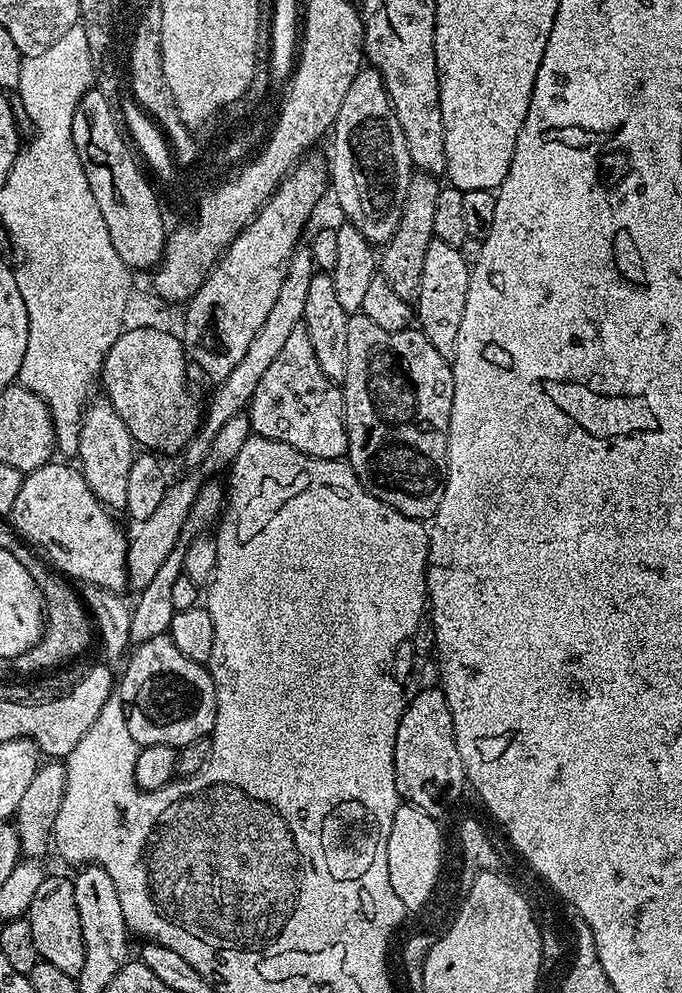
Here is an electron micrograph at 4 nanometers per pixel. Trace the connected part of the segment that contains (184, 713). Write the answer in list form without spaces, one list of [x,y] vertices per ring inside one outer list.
[[[167,634],[139,641],[124,666],[124,677],[118,680],[118,695],[128,719],[129,737],[137,745],[165,744],[178,750],[208,736],[216,727],[216,691],[212,675],[205,665],[180,653]]]

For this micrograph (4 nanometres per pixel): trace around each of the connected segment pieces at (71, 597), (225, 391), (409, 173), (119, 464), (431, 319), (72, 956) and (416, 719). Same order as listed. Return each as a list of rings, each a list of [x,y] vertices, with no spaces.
[[[48,567],[44,576],[36,583],[40,595],[44,597],[44,630],[40,633],[40,641],[22,656],[11,657],[10,664],[24,676],[32,676],[35,672],[52,672],[71,660],[76,660],[88,647],[94,644],[94,624],[90,613],[82,599],[81,593],[71,588],[73,585],[59,571]]]
[[[301,246],[297,248],[290,260],[286,279],[282,282],[281,288],[278,289],[278,298],[274,301],[274,307],[270,309],[270,314],[266,314],[266,322],[262,322],[258,334],[254,334],[254,342],[250,342],[250,350],[246,350],[242,362],[238,362],[238,366],[234,366],[234,370],[230,370],[226,379],[219,381],[217,388],[220,389],[213,394],[212,401],[206,404],[206,411],[203,413],[199,430],[194,434],[191,442],[184,447],[182,459],[190,467],[199,469],[203,465],[209,450],[212,449],[212,443],[218,430],[222,430],[222,426],[226,426],[226,422],[230,421],[234,415],[243,413],[247,409],[248,403],[252,401],[254,390],[258,390],[258,382],[262,382],[262,374],[266,374],[270,362],[274,362],[274,358],[278,358],[278,353],[282,350],[286,338],[290,338],[291,332],[301,327],[306,310],[310,278],[314,278],[317,271],[311,247]]]
[[[371,66],[361,67],[350,82],[338,118],[330,132],[330,188],[344,211],[343,219],[353,224],[374,246],[384,246],[399,228],[408,187],[414,175],[406,134],[398,126],[386,86]]]
[[[106,398],[89,399],[88,406],[84,410],[82,418],[82,434],[78,438],[78,467],[83,472],[86,482],[90,486],[92,493],[98,497],[109,510],[124,510],[127,506],[127,491],[129,489],[130,466],[138,455],[137,445],[134,443],[130,430],[126,430],[126,422],[118,418],[118,410]]]
[[[433,238],[423,261],[421,292],[414,301],[414,316],[430,346],[449,362],[456,358],[458,326],[462,326],[462,314],[466,310],[469,275],[470,267],[462,260],[460,250]]]
[[[45,875],[42,886],[38,886],[38,891],[34,893],[34,902],[30,902],[26,919],[34,933],[37,957],[50,962],[50,966],[58,966],[62,974],[79,977],[84,961],[84,939],[78,918],[78,906],[74,906],[72,880],[64,876]]]
[[[435,687],[422,689],[413,700],[411,697],[405,703],[394,742],[394,766],[396,789],[401,801],[440,818],[463,794],[464,788],[466,792],[466,777],[458,754],[450,706],[444,697],[443,687]]]

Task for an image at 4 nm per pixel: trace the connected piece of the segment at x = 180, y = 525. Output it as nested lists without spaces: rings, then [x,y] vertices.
[[[188,476],[177,484],[169,483],[165,497],[158,505],[158,510],[138,524],[136,533],[131,533],[128,541],[128,588],[139,590],[150,583],[154,573],[161,568],[162,562],[170,558],[176,544],[181,543],[184,536],[184,523],[190,514],[190,506],[194,506],[194,498],[198,498],[201,481]]]

